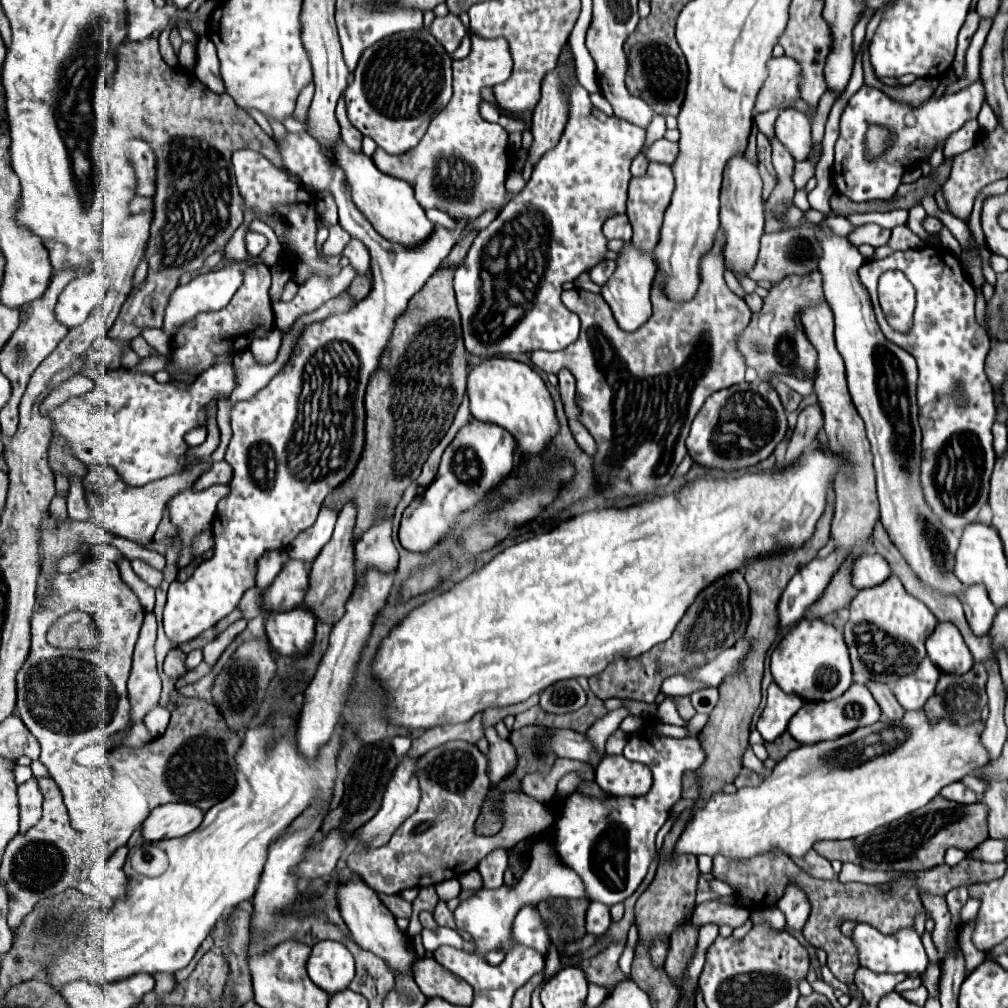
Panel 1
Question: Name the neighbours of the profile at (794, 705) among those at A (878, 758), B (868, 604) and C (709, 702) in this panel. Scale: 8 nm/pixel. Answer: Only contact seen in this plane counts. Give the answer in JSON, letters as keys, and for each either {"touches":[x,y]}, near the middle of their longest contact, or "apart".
{"A":"apart","B":"apart","C":"apart"}

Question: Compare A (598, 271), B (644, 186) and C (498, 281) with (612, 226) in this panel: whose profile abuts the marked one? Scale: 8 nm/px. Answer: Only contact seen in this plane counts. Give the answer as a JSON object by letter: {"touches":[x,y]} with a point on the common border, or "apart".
{"A":"apart","B":{"touches":[631,226]},"C":{"touches":[605,221]}}

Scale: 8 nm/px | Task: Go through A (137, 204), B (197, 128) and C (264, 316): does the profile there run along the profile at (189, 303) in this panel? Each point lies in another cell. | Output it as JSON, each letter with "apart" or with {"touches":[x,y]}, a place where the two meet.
{"A":"apart","B":{"touches":[167,305]},"C":{"touches":[224,305]}}

